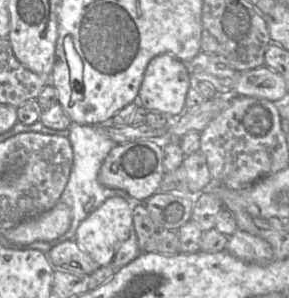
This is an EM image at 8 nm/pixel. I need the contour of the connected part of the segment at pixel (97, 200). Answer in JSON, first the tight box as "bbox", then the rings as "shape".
{"bbox":[21,122,145,253],"shape":[[[71,122],[69,126],[68,139],[73,149],[73,164],[70,172],[70,176],[67,185],[61,195],[60,201],[66,204],[71,209],[71,224],[68,231],[56,240],[49,242],[33,242],[30,244],[21,245],[24,249],[40,250],[43,253],[48,253],[54,246],[67,241],[74,240],[75,233],[81,222],[86,219],[92,212],[94,212],[102,203],[108,198],[114,196],[121,196],[125,198],[132,207],[137,204],[145,202],[139,202],[133,197],[130,197],[127,193],[119,189],[108,188],[103,186],[98,180],[98,174],[102,166],[103,161],[109,154],[111,149],[116,145],[115,142],[108,135],[108,123],[105,125],[81,125],[75,122]]]}

